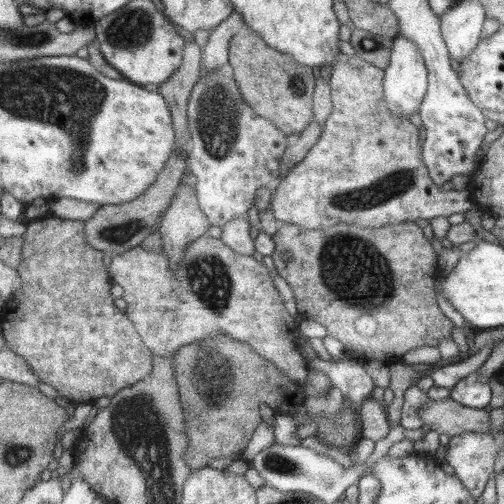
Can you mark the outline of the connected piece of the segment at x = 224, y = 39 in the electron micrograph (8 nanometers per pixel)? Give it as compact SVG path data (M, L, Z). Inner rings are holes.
M234 12L230 18L224 20L210 32L208 43L203 48L202 74L210 74L214 70L220 70L229 63L229 41L238 34L244 24L242 16L238 12Z

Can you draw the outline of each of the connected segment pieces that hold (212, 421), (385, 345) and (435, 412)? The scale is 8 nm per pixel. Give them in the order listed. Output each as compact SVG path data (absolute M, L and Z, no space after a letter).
M218 333L218 336L214 335L185 344L172 357L189 438L189 447L183 457L192 470L209 466L210 461L215 458L232 458L233 460L240 458L254 430L263 421L259 411L261 404L267 404L273 411L280 414L291 414L291 411L304 404L306 397L304 384L283 375L271 360L254 351L250 344L240 343L239 340L231 339L228 335Z
M286 222L271 236L276 243L271 257L279 275L294 291L300 316L325 326L327 334L343 344L347 356L364 362L380 360L384 363L386 358L403 356L418 347L437 347L443 338L452 338L455 325L436 302L435 282L440 273L438 255L422 229L418 222L378 228L341 222L328 228L308 230Z
M451 398L431 400L420 409L419 416L431 430L448 436L464 432L486 432L490 430L489 409L470 408L458 404Z

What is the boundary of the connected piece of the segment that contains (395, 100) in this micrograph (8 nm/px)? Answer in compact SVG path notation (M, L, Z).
M397 35L394 39L392 56L388 68L384 69L384 94L387 107L395 115L406 115L408 118L414 112L420 110L422 99L427 92L429 78L426 63L422 58L422 52L404 36Z

